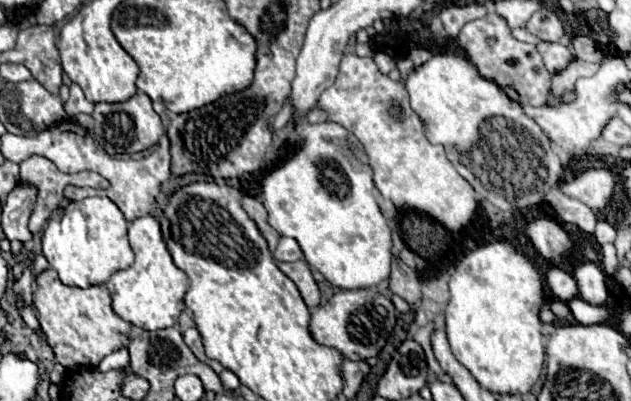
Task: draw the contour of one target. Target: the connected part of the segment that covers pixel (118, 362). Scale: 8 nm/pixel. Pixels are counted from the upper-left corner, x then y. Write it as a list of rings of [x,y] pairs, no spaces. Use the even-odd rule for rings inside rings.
[[[122,348],[122,350],[116,350],[112,354],[108,354],[98,366],[96,370],[112,370],[112,368],[124,368],[128,364],[128,350]]]

